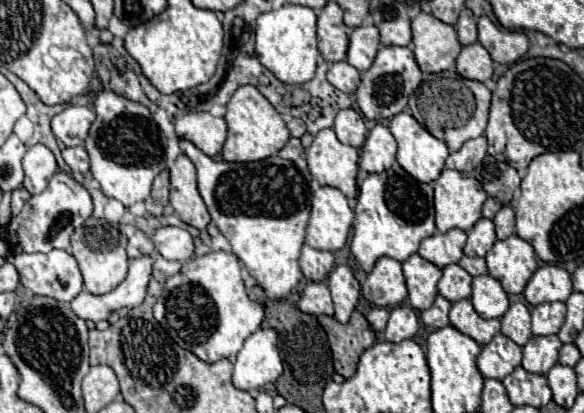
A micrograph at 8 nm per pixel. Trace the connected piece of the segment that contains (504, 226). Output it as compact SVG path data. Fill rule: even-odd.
M504 206L496 216L494 216L494 224L496 224L496 234L498 240L504 240L508 236L514 234L514 208L512 206Z

